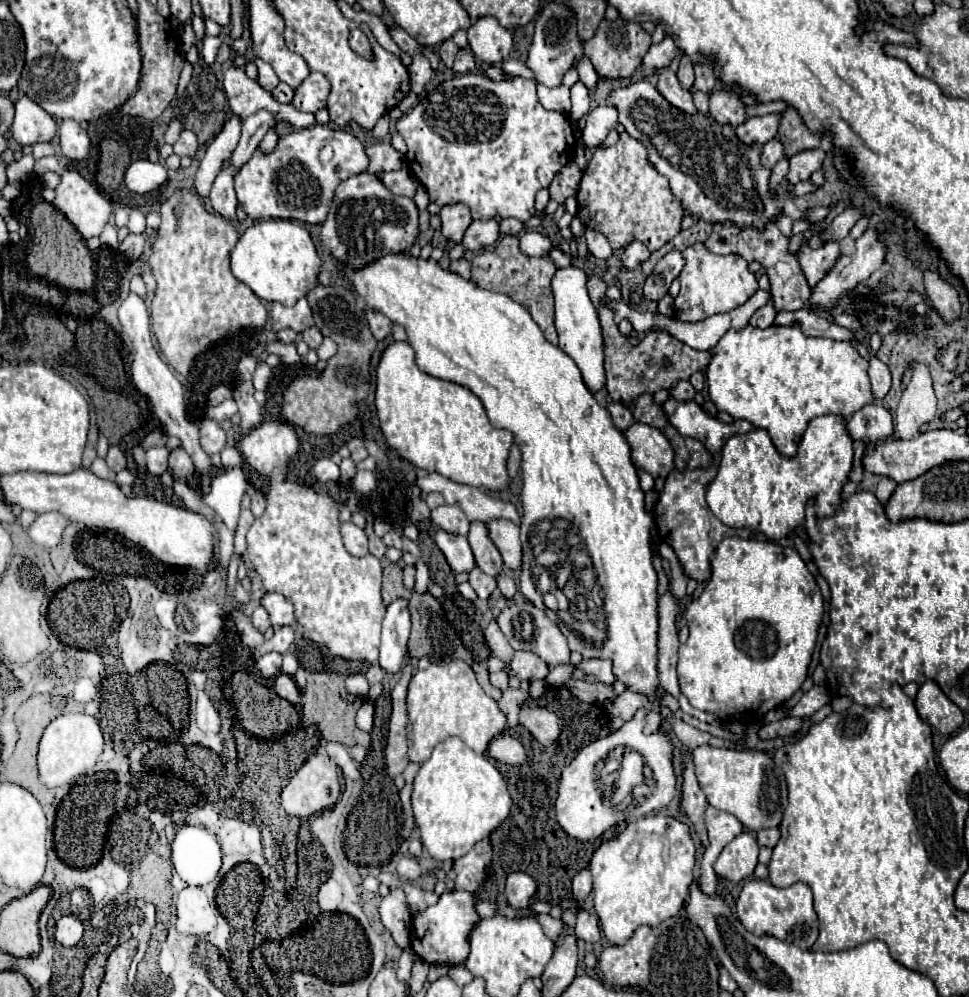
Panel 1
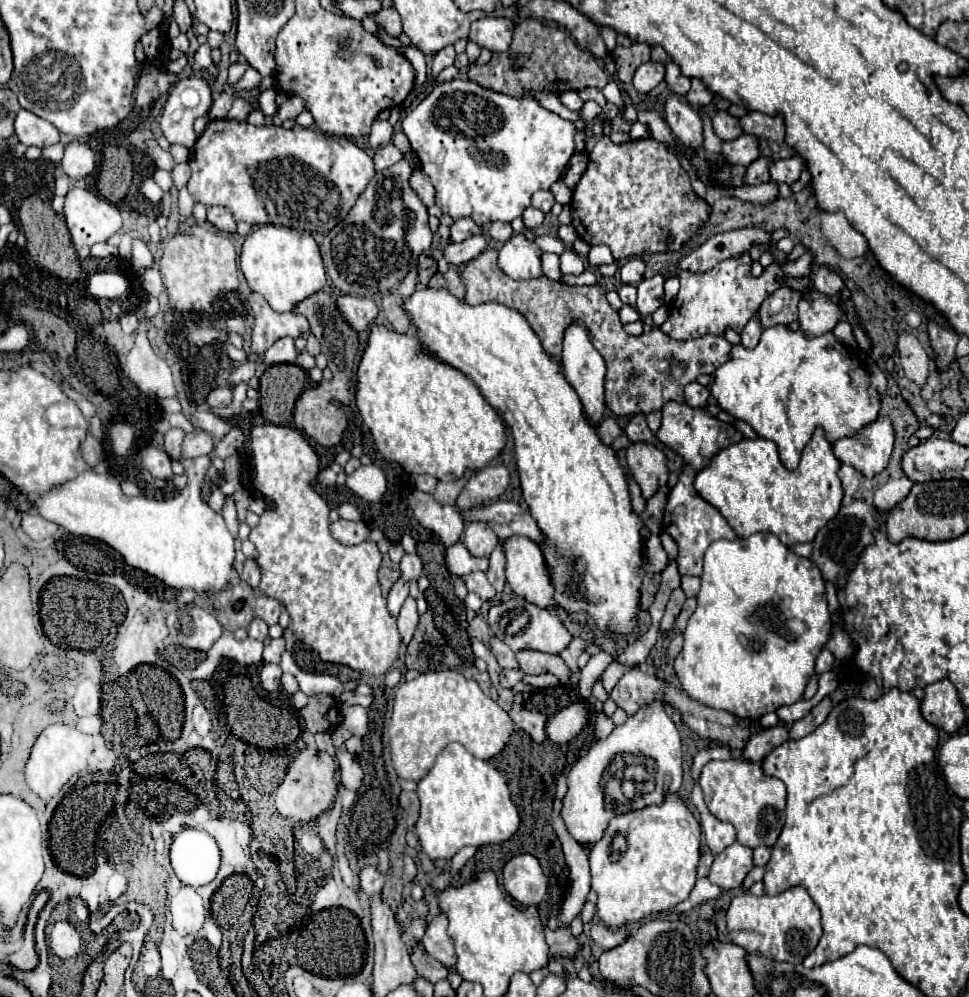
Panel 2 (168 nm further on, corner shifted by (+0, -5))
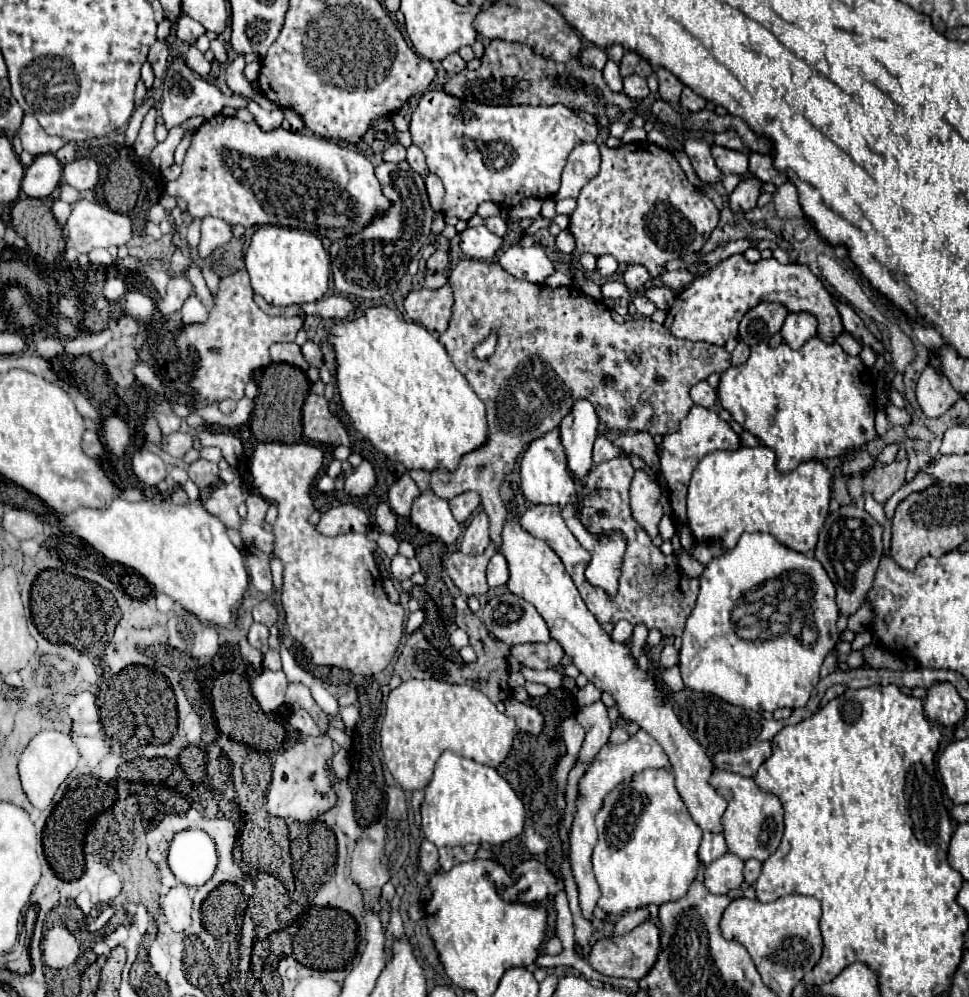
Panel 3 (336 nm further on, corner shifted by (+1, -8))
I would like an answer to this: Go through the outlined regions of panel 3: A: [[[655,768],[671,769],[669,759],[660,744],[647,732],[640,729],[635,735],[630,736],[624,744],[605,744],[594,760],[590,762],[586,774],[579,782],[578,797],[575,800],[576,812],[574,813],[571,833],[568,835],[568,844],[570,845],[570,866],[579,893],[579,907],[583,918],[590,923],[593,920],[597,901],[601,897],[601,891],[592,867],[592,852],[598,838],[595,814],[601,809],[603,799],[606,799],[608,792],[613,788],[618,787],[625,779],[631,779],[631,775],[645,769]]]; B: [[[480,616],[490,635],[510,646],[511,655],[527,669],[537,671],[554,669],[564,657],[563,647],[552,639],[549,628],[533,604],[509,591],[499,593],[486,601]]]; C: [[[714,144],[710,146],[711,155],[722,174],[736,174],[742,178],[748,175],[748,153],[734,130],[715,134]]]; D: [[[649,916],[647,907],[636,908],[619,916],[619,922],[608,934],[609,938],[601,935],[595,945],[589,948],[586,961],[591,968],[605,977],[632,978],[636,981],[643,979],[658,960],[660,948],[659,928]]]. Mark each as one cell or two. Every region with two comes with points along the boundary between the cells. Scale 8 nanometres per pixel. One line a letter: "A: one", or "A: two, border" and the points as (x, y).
A: one
B: two, border (551, 639), (545, 642), (515, 643), (510, 646)
C: two, border (714, 144), (730, 148), (745, 152)
D: two, border (648, 919), (621, 935), (609, 933)

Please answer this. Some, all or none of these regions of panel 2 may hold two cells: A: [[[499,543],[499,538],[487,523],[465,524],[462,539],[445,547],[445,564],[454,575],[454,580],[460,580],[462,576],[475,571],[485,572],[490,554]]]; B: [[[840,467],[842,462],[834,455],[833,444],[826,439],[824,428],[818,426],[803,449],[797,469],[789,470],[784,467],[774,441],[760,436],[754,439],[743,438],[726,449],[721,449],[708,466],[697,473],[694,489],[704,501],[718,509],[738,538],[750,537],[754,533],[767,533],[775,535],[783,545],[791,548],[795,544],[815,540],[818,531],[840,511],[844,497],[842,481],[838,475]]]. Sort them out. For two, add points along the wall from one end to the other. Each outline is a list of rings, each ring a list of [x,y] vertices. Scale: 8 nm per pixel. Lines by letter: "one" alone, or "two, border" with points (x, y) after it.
A: two, border (462, 539), (463, 544), (472, 554), (485, 557), (488, 560)
B: one

